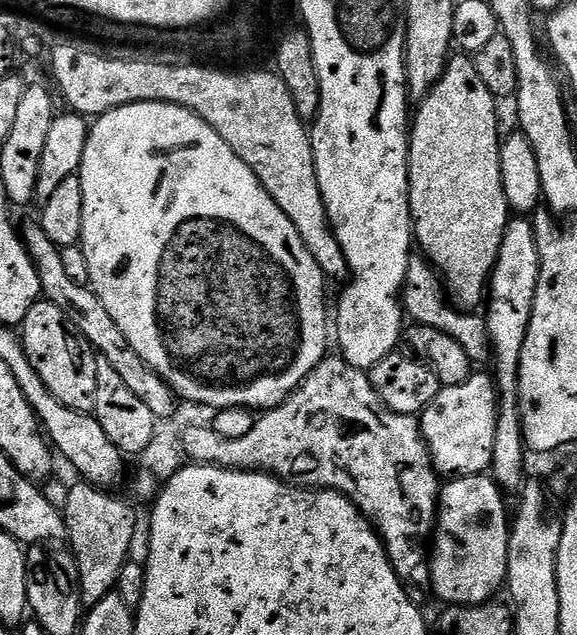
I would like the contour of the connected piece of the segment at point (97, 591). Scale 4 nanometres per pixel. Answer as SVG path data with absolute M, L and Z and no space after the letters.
M90 483L78 484L68 488L61 512L67 528L65 541L71 544L69 552L75 558L79 572L79 594L83 596L84 606L90 607L116 592L121 571L132 556L135 509L106 488Z

